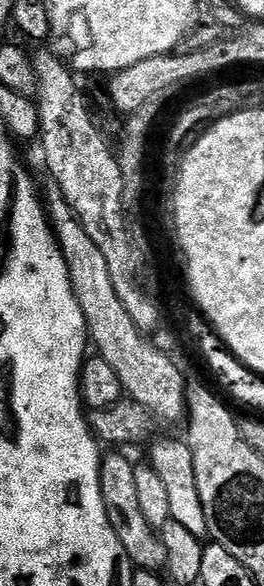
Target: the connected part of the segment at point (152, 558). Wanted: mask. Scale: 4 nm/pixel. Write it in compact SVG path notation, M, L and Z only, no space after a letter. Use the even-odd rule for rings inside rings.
M113 450L110 454L102 455L101 469L99 470L99 486L103 494L103 506L107 510L109 524L115 530L119 542L123 542L123 550L127 550L129 560L138 569L161 570L166 567L164 543L161 541L158 529L151 527L147 518L143 518L143 510L139 510L139 498L135 487L135 464L125 456L120 456L120 451Z

